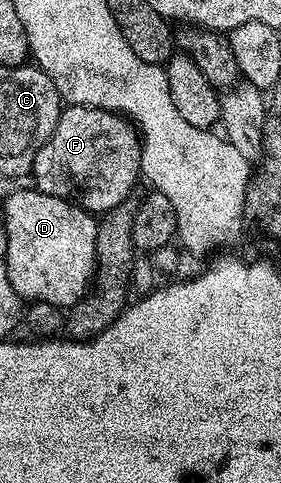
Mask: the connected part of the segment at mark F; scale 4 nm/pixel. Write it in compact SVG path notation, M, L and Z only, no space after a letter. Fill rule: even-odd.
M67 105L63 109L62 114L56 120L56 128L52 128L52 136L48 136L48 140L36 152L34 164L32 167L33 189L44 192L48 196L56 196L64 198L67 202L72 202L76 206L82 207L83 210L89 210L95 216L105 216L110 211L115 210L117 206L123 205L127 201L126 198L130 194L130 189L134 186L134 181L140 178L140 135L133 125L123 115L116 114L112 110L101 110L100 108L92 108L91 106L72 106Z

